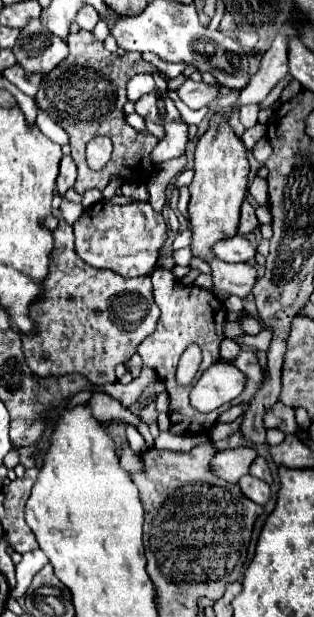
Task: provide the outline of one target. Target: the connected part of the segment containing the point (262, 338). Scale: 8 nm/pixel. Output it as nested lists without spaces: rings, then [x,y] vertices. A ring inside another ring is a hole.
[[[263,328],[257,336],[237,336],[235,340],[239,346],[249,346],[249,348],[257,348],[257,350],[263,350],[267,352],[269,346],[271,346],[271,330],[269,328]]]

